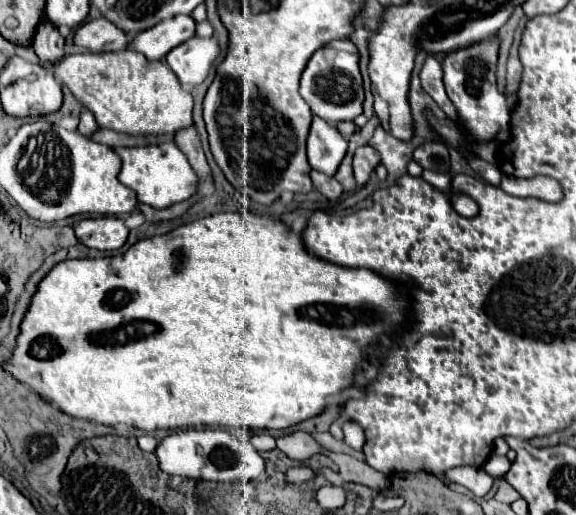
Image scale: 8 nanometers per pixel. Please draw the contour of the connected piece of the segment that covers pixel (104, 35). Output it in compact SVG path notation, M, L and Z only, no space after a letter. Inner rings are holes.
M99 17L95 21L87 21L75 29L73 43L77 47L83 47L91 53L109 53L109 51L121 51L127 47L129 37L117 29L107 19Z

